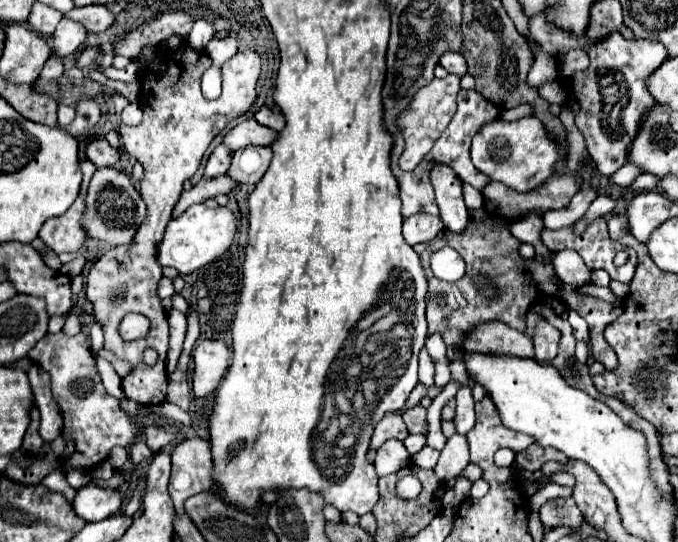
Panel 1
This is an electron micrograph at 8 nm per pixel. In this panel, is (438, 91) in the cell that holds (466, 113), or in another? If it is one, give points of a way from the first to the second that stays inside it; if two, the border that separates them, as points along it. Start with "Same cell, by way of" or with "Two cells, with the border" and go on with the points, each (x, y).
Two cells, with the border (430, 152), (436, 141), (440, 138), (440, 135), (450, 124), (452, 117), (456, 114), (457, 96), (461, 90)

